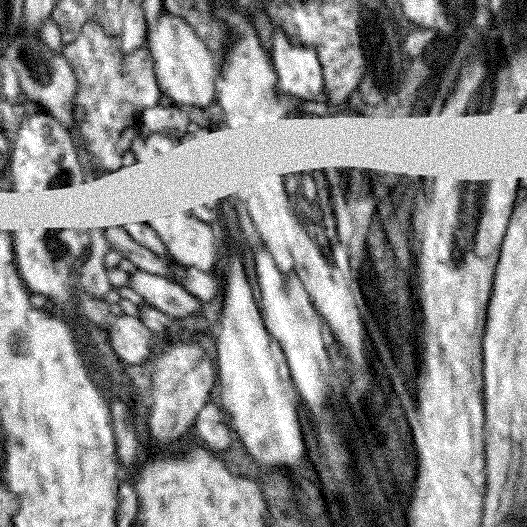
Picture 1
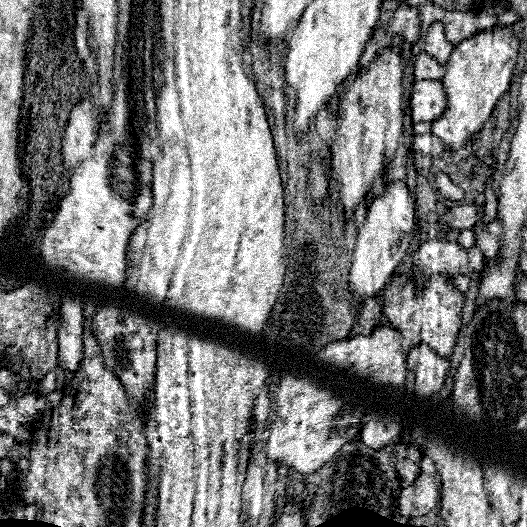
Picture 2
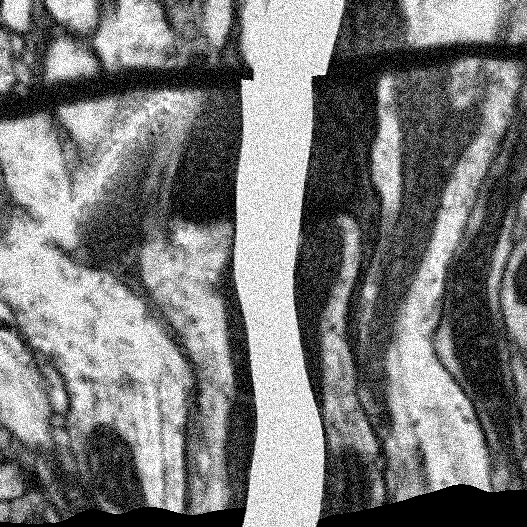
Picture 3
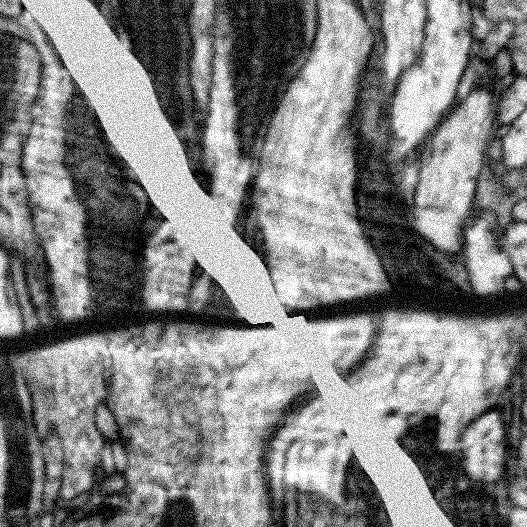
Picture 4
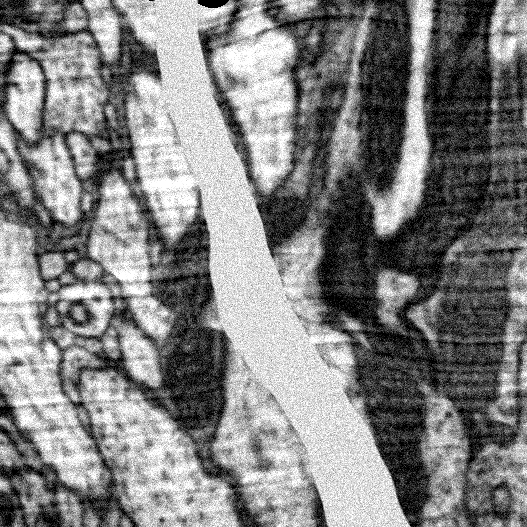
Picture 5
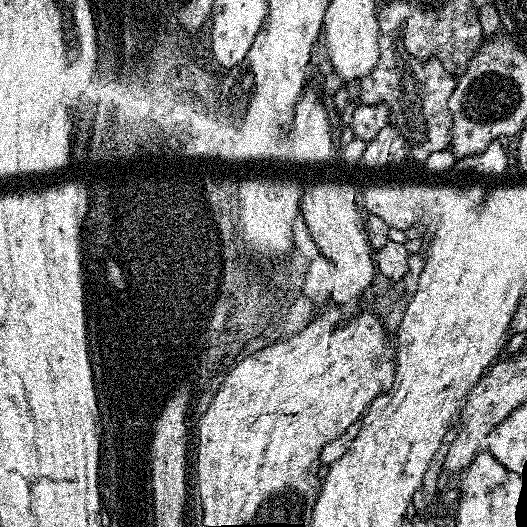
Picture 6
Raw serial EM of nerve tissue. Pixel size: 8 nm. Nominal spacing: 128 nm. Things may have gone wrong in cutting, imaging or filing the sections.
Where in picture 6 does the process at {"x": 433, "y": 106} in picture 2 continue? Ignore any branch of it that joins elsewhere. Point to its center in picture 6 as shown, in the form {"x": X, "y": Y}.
{"x": 367, "y": 122}

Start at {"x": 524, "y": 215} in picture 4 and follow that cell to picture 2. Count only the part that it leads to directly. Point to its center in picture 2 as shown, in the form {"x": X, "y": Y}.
{"x": 464, "y": 217}

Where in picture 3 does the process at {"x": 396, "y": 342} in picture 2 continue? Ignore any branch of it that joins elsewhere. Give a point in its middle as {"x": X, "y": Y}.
{"x": 129, "y": 442}

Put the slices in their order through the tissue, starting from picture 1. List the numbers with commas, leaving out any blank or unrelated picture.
1, 6, 3, 5, 4, 2

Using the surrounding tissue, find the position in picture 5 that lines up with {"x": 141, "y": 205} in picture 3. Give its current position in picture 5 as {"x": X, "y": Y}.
{"x": 238, "y": 373}

